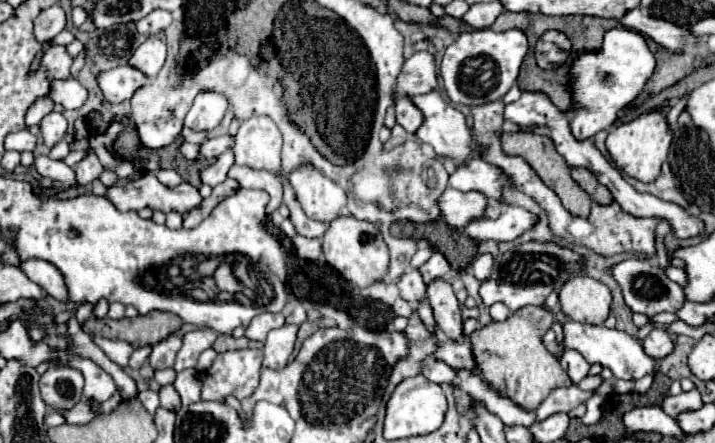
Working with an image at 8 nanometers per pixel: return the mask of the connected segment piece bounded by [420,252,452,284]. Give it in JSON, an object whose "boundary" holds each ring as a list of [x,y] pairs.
{"boundary":[[[436,252],[426,264],[420,266],[420,274],[426,284],[430,284],[432,280],[438,280],[438,278],[444,278],[450,272],[452,272],[452,268],[448,268],[448,260],[444,260],[444,256],[440,256],[440,252]]]}

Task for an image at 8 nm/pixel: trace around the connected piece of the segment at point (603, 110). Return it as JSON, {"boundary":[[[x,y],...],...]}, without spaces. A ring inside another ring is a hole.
{"boundary":[[[624,26],[612,28],[604,34],[600,48],[582,50],[570,66],[572,84],[572,108],[568,110],[570,130],[578,140],[592,138],[596,132],[610,128],[618,118],[618,110],[634,102],[642,92],[646,80],[654,70],[654,56],[640,32],[632,32]]]}

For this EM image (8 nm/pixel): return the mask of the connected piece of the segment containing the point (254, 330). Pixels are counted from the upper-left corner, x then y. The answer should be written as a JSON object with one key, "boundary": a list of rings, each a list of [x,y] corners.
{"boundary":[[[270,312],[258,314],[258,316],[252,318],[250,326],[246,328],[246,338],[264,342],[266,336],[268,336],[268,332],[274,330],[274,328],[280,328],[284,322],[286,322],[286,320],[284,320],[282,314],[270,314]]]}

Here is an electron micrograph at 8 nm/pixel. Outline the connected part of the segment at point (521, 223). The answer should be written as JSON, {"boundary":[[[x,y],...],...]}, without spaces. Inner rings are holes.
{"boundary":[[[504,206],[502,214],[496,220],[480,218],[464,228],[464,234],[468,234],[476,242],[484,240],[496,240],[496,242],[512,242],[520,238],[524,232],[528,232],[538,222],[538,216],[530,210],[524,210],[520,206]]]}

